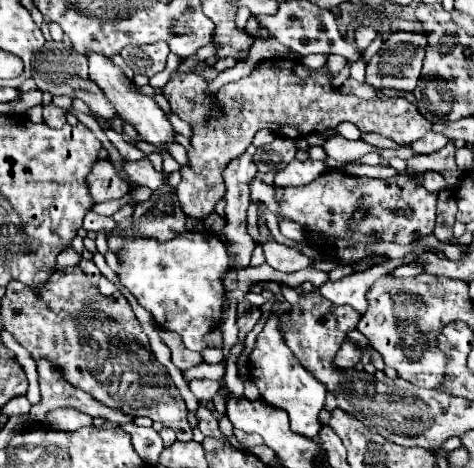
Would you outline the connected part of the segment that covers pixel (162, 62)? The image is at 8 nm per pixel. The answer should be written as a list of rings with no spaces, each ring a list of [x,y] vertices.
[[[164,42],[148,44],[148,46],[126,46],[122,50],[122,58],[136,74],[146,74],[148,78],[156,72],[162,72],[166,66],[166,56],[170,48]]]

